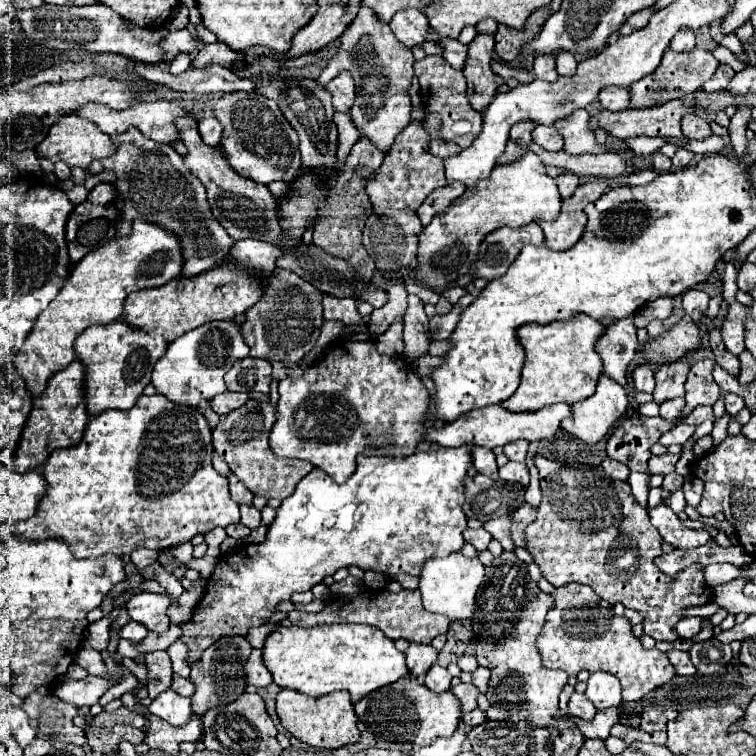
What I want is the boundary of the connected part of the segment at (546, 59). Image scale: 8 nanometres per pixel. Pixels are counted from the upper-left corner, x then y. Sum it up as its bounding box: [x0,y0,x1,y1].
[532,56,560,82]

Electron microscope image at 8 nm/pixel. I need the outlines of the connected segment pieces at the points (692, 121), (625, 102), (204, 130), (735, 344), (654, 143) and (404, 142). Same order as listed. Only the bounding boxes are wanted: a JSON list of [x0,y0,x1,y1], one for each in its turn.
[[682,112,712,140],[598,86,630,112],[198,116,222,146],[722,300,750,356],[626,136,672,156],[366,120,446,212]]

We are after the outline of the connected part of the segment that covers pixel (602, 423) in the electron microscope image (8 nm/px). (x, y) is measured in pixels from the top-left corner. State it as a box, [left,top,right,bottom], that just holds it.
[562,376,626,444]

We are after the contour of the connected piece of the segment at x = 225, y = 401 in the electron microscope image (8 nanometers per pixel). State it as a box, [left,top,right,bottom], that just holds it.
[210,392,250,416]

